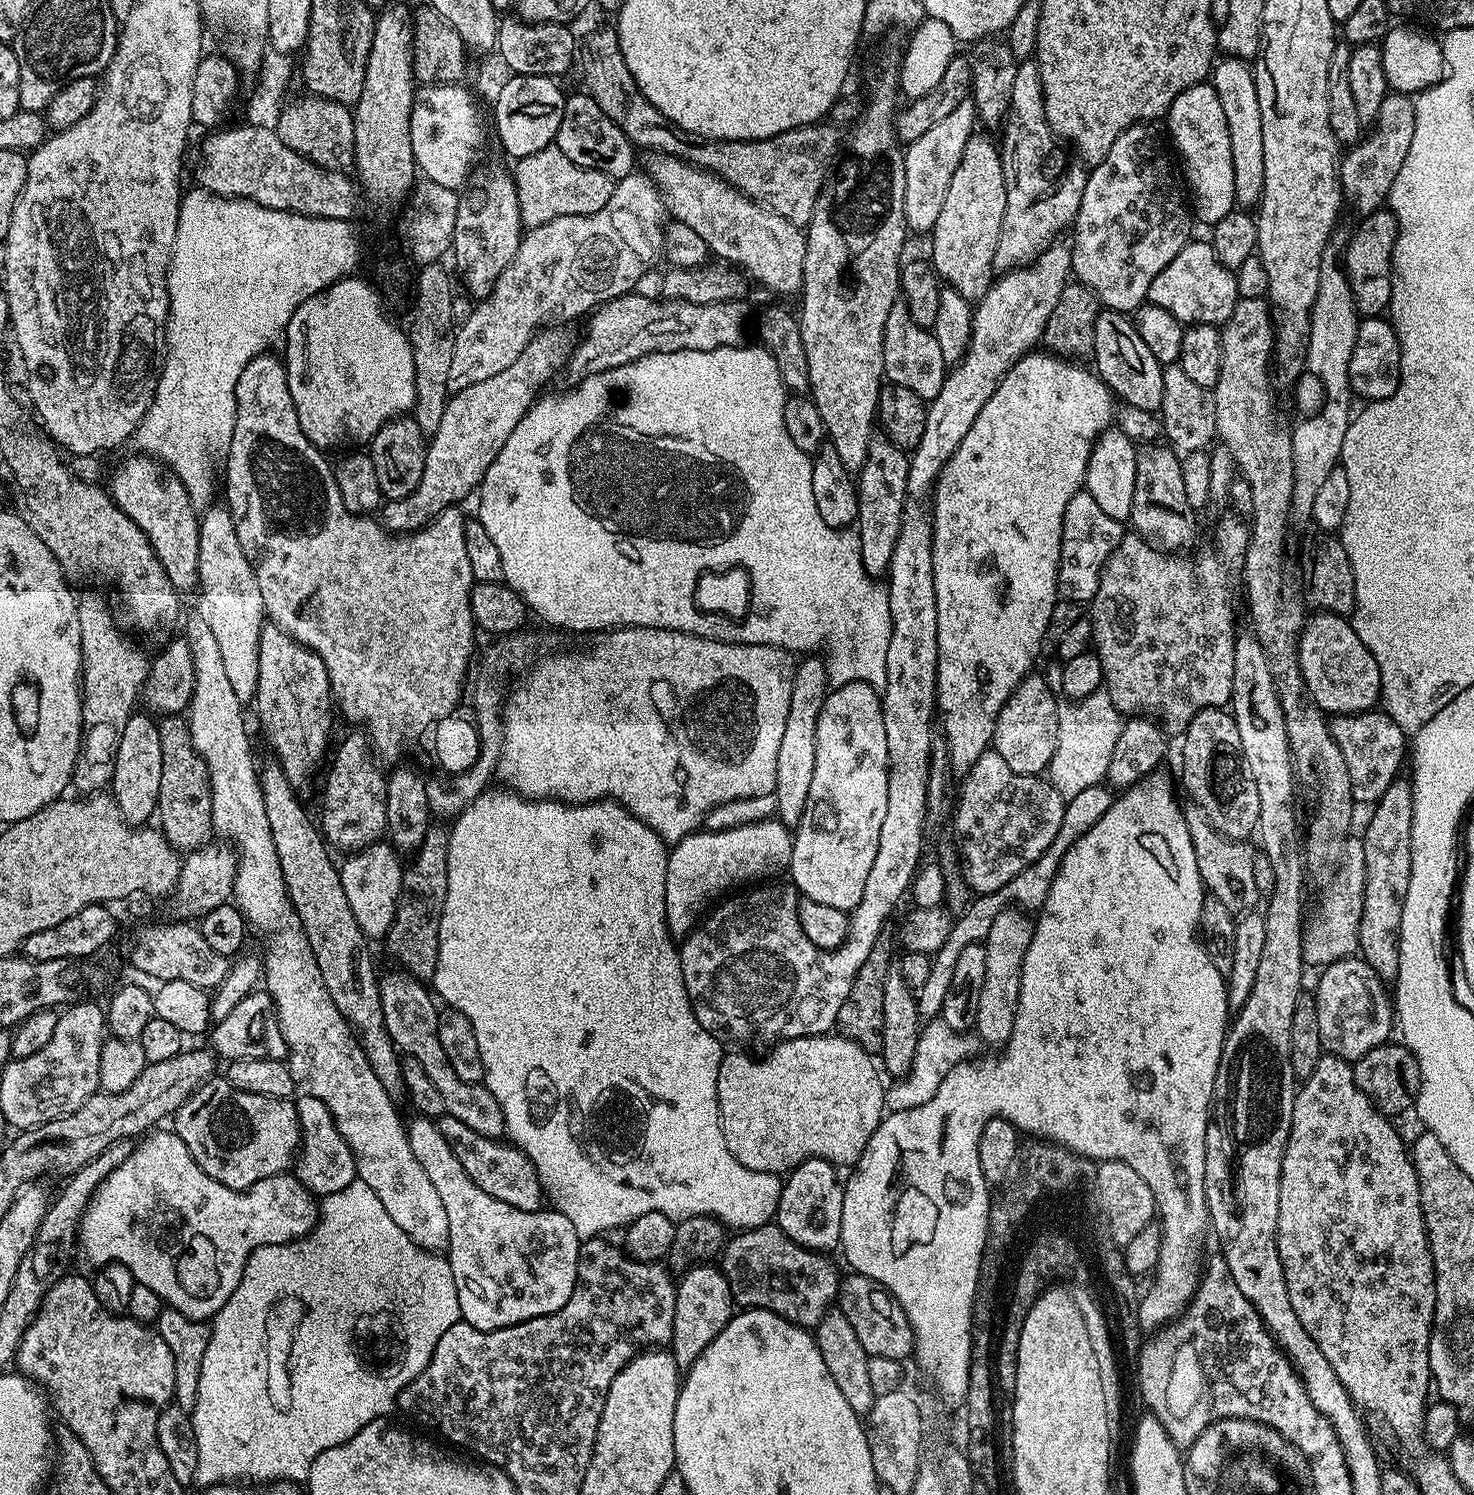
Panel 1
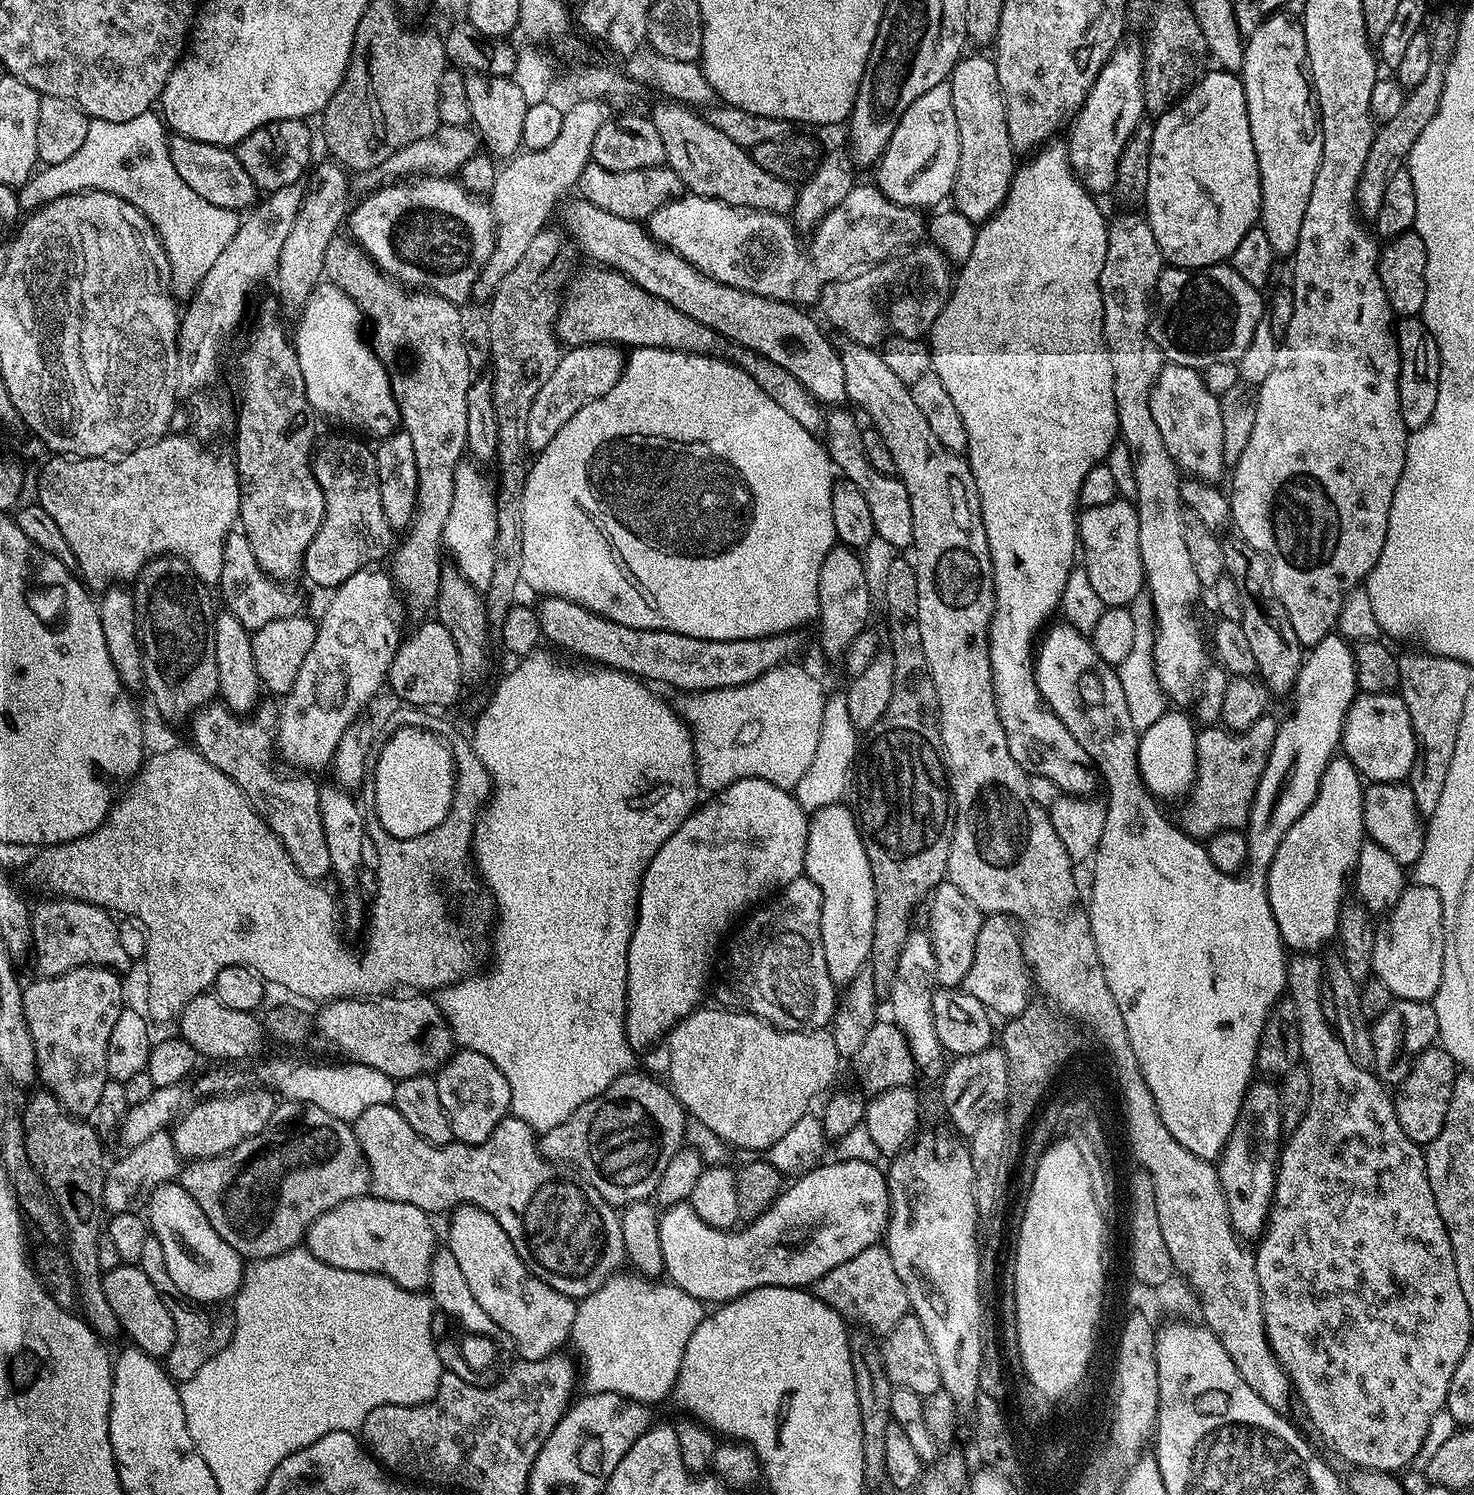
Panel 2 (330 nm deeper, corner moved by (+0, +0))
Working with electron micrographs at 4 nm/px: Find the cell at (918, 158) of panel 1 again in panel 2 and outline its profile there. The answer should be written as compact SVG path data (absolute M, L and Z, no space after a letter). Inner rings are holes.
M857 183L850 190L850 194L846 194L846 198L838 202L838 206L834 206L820 219L820 223L811 229L812 241L809 242L808 249L804 249L796 241L797 233L794 231L793 221L787 215L779 212L763 212L757 208L736 208L721 200L691 194L673 198L658 210L654 210L646 221L646 227L648 233L659 244L686 258L686 262L690 262L698 270L702 270L702 274L718 282L729 284L738 290L746 290L750 294L758 294L762 298L781 300L787 304L815 305L828 284L847 277L853 270L880 264L883 260L891 260L901 250L915 245L925 235L926 220L925 217L920 217L923 215L917 209L903 208L890 202L871 183L868 184Z

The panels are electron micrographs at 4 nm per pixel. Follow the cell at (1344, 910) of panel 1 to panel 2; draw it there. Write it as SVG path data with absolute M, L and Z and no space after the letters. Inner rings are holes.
M1413 883L1405 887L1399 902L1390 909L1388 920L1388 937L1377 939L1374 944L1372 971L1375 979L1387 988L1396 1000L1431 1001L1442 982L1442 966L1444 965L1444 927L1442 926L1442 902L1430 886Z

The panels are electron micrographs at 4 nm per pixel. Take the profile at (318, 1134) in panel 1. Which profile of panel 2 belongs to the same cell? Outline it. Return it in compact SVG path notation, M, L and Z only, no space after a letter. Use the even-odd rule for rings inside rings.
M391 1103L372 1104L354 1121L354 1131L358 1142L362 1146L364 1156L368 1159L368 1165L372 1171L373 1185L378 1189L378 1194L383 1200L398 1204L418 1206L422 1212L429 1214L435 1214L435 1212L444 1212L444 1214L448 1214L451 1213L452 1209L460 1207L461 1204L473 1204L482 1210L486 1210L486 1214L493 1216L498 1222L498 1226L502 1226L502 1230L506 1230L510 1242L514 1242L514 1250L518 1250L518 1254L526 1267L528 1267L539 1280L546 1282L546 1284L554 1290L558 1290L562 1294L573 1298L583 1298L594 1294L594 1290L598 1290L598 1286L602 1286L605 1280L609 1280L611 1276L617 1275L617 1273L623 1269L620 1267L625 1267L626 1257L624 1255L624 1247L622 1246L622 1226L620 1225L617 1209L611 1207L607 1201L600 1196L598 1190L594 1188L591 1182L585 1179L583 1172L577 1170L571 1164L562 1164L554 1160L545 1160L544 1155L540 1153L537 1133L533 1132L532 1127L526 1122L522 1122L522 1118L511 1114L504 1116L502 1122L498 1122L494 1134L490 1134L490 1138L481 1144L474 1145L453 1142L440 1147L426 1142L418 1134L414 1134L414 1129L410 1126L410 1122L406 1122L406 1118L402 1118L402 1114L398 1114L398 1110Z

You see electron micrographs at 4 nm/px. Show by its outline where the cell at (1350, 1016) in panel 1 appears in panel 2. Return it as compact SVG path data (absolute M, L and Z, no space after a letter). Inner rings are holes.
M1415 1000L1392 1002L1376 1017L1371 1031L1374 1044L1374 1072L1388 1086L1399 1086L1410 1074L1412 1063L1438 1040L1436 1015L1431 1003Z

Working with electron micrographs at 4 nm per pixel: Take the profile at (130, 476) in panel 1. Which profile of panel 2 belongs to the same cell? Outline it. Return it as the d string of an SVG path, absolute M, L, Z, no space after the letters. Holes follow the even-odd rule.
M233 530L228 533L228 540L222 545L224 561L220 564L220 596L227 611L234 613L251 633L256 632L266 622L274 622L278 618L295 616L301 611L300 596L283 583L272 579L268 573L258 566L258 558L254 558L254 550L250 550L250 542L244 533Z

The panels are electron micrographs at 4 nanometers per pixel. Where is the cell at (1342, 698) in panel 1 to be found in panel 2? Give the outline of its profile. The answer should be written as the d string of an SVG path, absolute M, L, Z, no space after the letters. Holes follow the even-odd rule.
M1360 692L1348 707L1348 717L1344 719L1344 738L1342 741L1343 755L1359 770L1365 781L1374 784L1399 784L1407 781L1412 773L1414 762L1418 759L1416 735L1410 722L1410 714L1406 702L1398 694L1370 694Z

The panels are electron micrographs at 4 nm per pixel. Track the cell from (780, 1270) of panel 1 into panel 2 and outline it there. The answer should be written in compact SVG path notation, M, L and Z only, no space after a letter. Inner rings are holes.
M884 1246L867 1248L862 1250L862 1254L854 1254L854 1258L842 1262L842 1266L834 1266L834 1270L830 1270L825 1276L816 1280L814 1295L829 1304L839 1316L844 1317L845 1321L857 1320L860 1323L857 1325L876 1334L887 1334L890 1330L894 1330L894 1326L898 1326L901 1318L909 1315L910 1312L906 1286L902 1278L898 1278L898 1270L894 1270L894 1262L890 1262L890 1254Z

